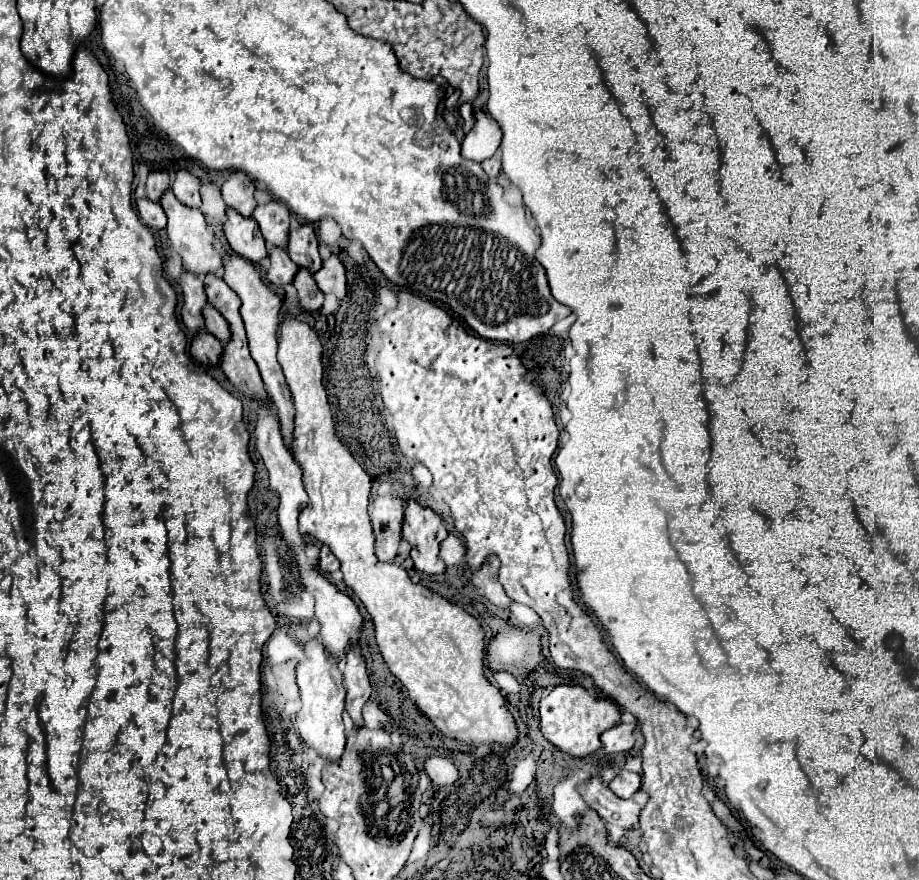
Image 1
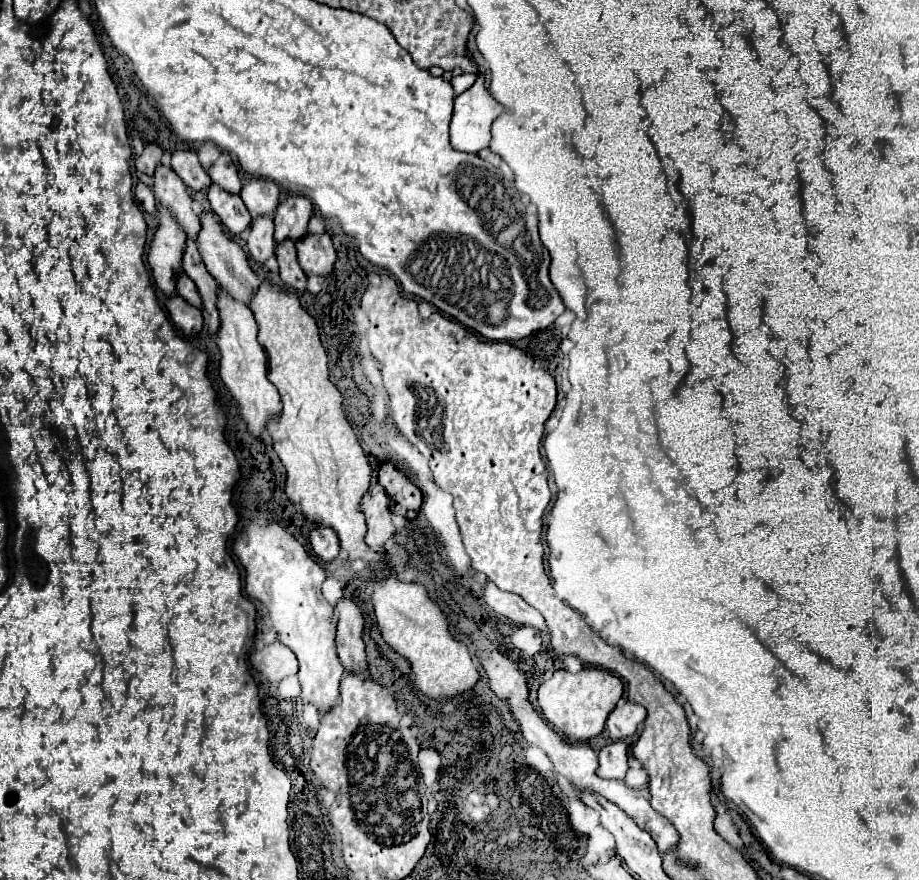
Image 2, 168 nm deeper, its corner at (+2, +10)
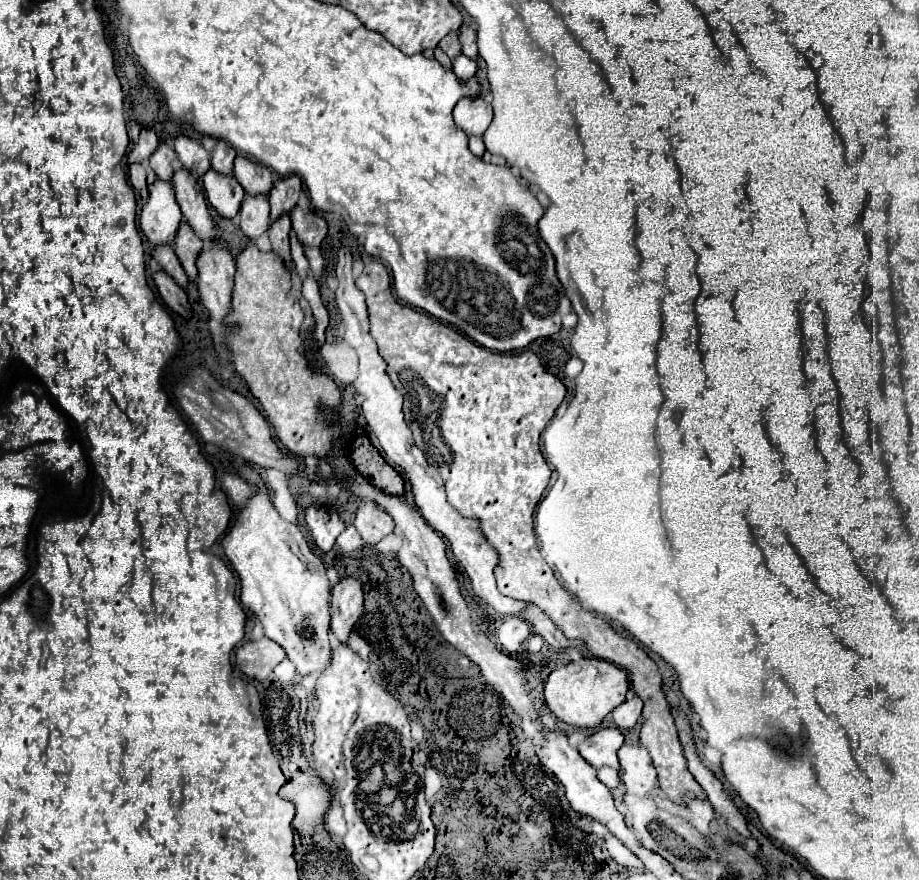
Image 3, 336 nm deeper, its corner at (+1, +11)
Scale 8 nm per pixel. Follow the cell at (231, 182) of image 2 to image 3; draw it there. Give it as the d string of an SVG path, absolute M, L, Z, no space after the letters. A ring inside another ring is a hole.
M217 142L213 154L211 154L211 168L219 174L231 174L233 172L233 160L237 152L235 148L227 146L227 142Z

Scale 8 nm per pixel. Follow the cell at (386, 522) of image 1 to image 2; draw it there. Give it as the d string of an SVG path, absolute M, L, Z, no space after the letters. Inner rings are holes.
M380 491L362 503L362 511L364 511L366 523L368 523L366 545L372 549L384 547L384 543L394 535L394 525L390 521L388 503L390 503L390 499L388 499L386 491Z

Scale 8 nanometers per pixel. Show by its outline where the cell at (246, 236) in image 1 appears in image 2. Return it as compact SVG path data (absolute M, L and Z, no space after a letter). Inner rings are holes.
M212 183L208 189L208 201L212 205L212 211L218 215L220 223L232 235L240 235L246 229L250 229L252 215L250 215L250 211L246 211L246 205L242 203L240 195L230 195L228 191L224 191Z

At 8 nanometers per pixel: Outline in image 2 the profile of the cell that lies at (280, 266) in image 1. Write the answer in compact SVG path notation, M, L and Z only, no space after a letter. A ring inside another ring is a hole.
M256 217L250 227L248 237L248 249L250 255L256 259L256 263L264 265L270 257L274 257L274 247L278 243L274 241L274 221L272 217Z

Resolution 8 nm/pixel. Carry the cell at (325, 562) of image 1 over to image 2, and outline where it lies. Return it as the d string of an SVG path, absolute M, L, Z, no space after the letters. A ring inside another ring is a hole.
M316 527L310 533L310 543L312 543L312 551L322 559L322 561L332 561L338 551L338 537L330 527Z

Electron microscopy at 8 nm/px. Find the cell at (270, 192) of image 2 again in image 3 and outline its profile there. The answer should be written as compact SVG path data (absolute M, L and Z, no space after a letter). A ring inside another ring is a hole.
M243 154L235 156L235 170L233 176L245 188L245 194L269 194L273 186L273 174L269 168L243 158Z

